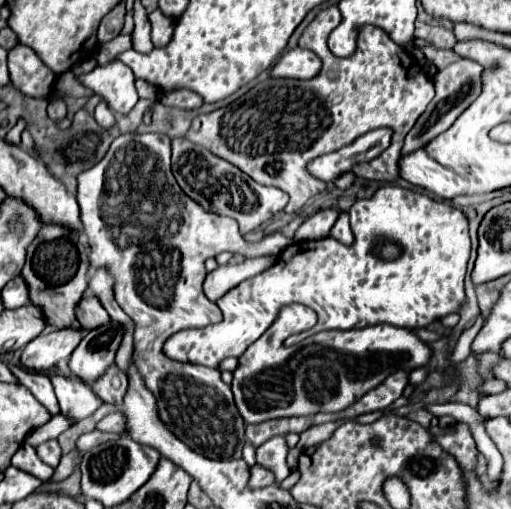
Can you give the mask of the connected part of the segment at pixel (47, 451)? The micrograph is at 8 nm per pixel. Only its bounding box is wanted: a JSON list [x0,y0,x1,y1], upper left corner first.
[36,439,62,467]

